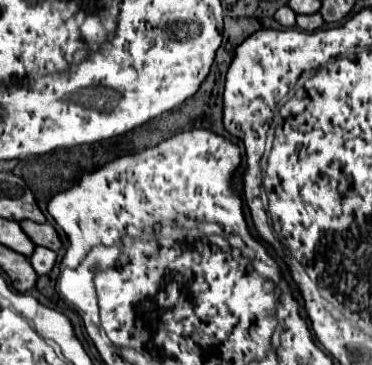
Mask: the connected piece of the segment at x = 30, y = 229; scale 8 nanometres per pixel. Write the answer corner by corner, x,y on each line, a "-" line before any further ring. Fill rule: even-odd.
21,220
19,226
31,238
33,244
49,248
53,252
57,252
61,248
59,234
55,232
55,228
51,224
37,224
37,222
31,222
31,220

